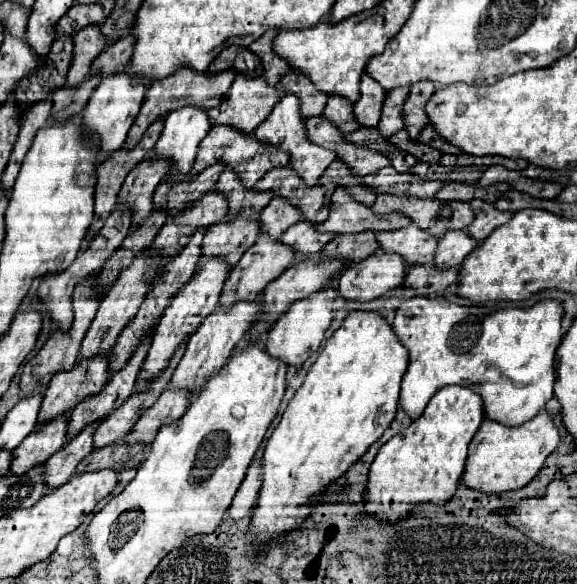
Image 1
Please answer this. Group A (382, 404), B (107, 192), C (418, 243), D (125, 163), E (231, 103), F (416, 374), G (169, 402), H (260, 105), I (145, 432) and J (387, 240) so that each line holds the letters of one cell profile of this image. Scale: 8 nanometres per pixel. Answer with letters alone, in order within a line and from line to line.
A
B D
C J
E H
F
G I

